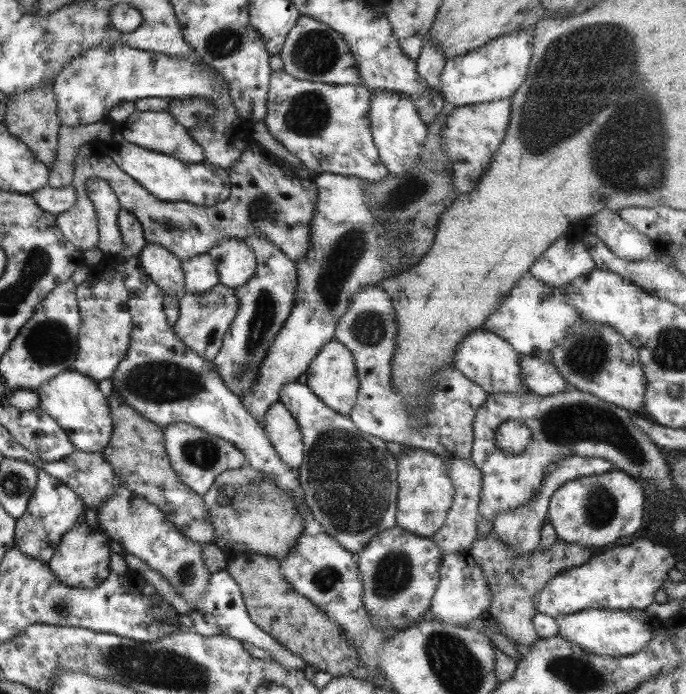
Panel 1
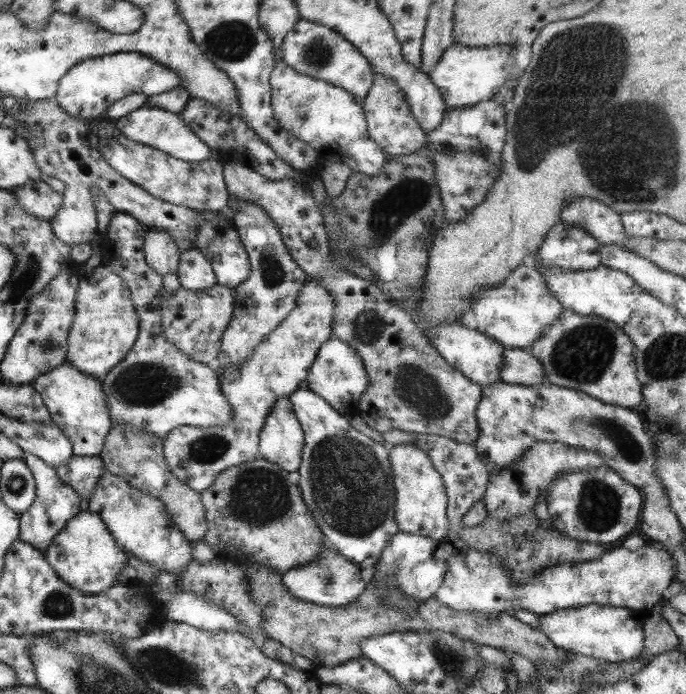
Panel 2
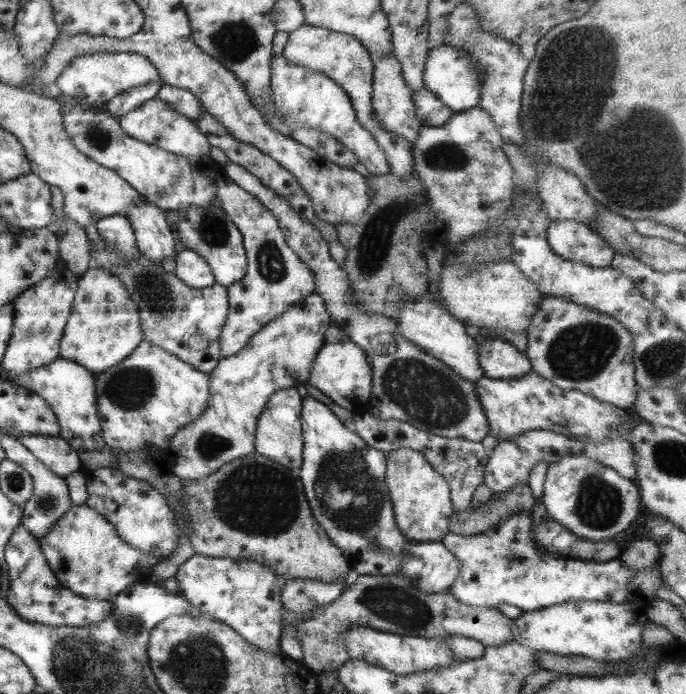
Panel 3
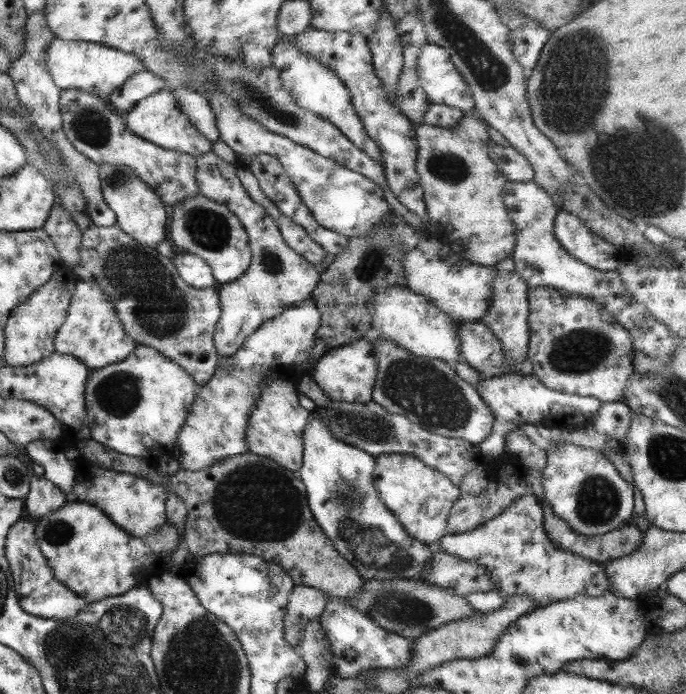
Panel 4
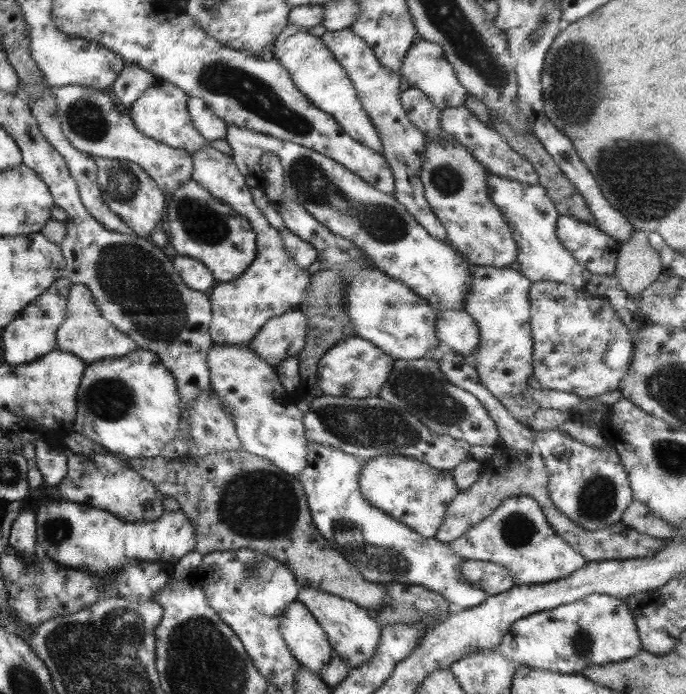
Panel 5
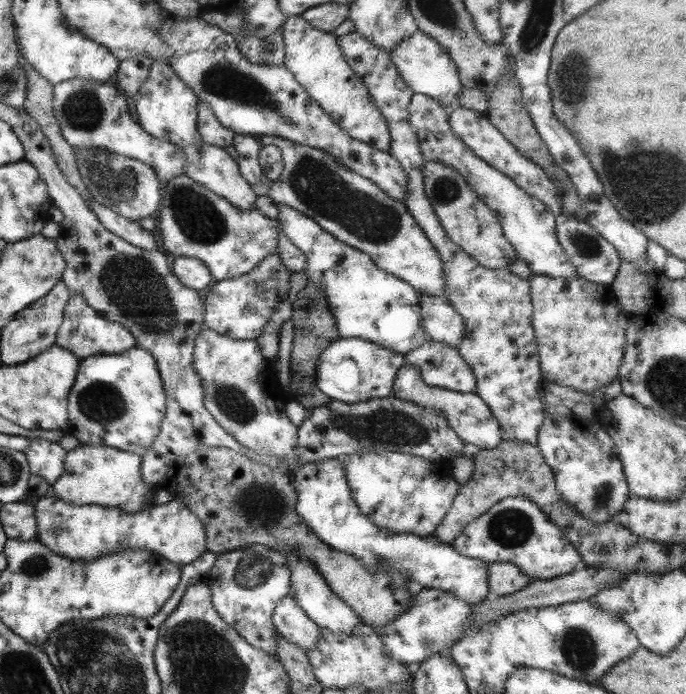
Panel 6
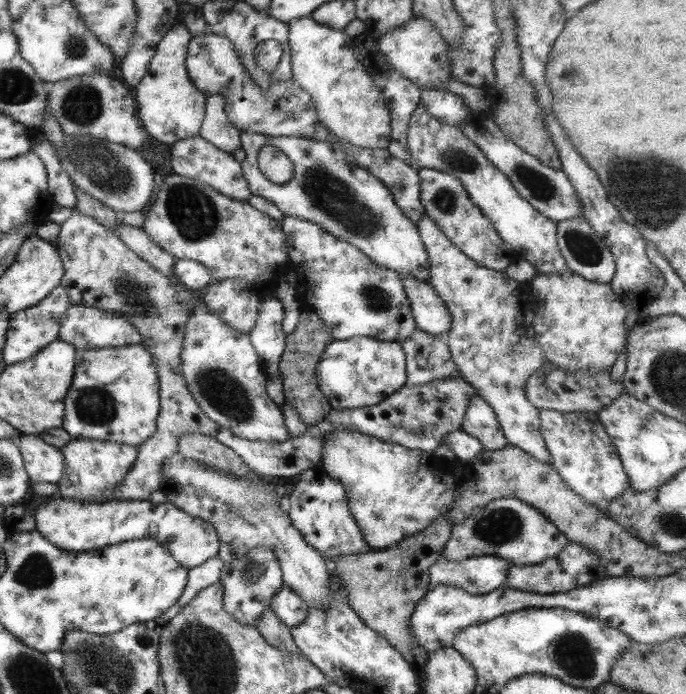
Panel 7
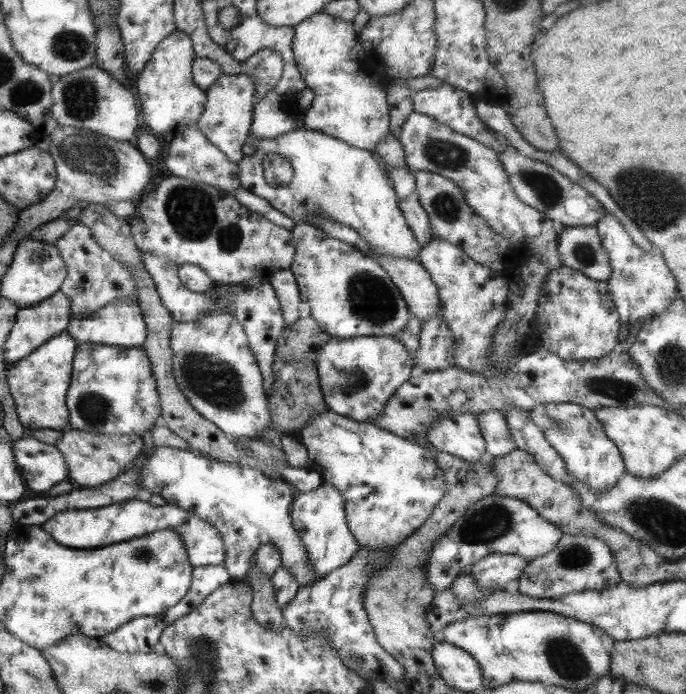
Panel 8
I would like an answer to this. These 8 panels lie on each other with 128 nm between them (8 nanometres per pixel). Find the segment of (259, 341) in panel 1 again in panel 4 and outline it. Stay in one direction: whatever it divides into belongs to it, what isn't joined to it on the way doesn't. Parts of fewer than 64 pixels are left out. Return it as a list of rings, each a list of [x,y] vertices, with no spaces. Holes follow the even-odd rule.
[[[211,151],[194,158],[194,161],[199,193],[213,202],[221,203],[241,222],[251,253],[247,270],[232,284],[218,286],[221,316],[213,331],[213,344],[220,358],[231,357],[243,344],[244,338],[255,332],[262,322],[311,298],[319,282],[319,272],[285,244],[277,225],[259,204],[249,198],[235,173],[237,164],[231,165]]]

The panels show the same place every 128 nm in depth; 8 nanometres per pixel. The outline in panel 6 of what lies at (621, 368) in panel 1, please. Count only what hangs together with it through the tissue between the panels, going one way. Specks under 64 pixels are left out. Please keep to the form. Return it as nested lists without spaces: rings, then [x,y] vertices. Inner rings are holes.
[[[531,275],[526,281],[532,302],[531,328],[537,342],[541,378],[575,391],[589,392],[618,377],[629,314],[617,302],[610,285],[591,283],[578,277],[549,278],[543,275]]]

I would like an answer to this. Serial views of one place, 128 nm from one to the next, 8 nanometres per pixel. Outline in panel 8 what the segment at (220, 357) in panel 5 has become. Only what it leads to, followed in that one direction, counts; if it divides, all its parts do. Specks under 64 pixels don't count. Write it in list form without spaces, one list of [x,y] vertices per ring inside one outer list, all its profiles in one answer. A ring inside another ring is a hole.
[[[211,308],[205,316],[191,322],[172,321],[169,346],[172,351],[172,374],[188,403],[205,420],[213,423],[230,438],[257,439],[269,425],[268,397],[263,392],[263,379],[240,322],[227,311]]]

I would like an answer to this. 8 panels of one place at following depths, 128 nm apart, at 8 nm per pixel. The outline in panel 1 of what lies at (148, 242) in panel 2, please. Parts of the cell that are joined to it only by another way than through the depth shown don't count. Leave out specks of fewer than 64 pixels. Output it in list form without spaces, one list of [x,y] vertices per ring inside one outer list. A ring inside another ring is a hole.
[[[147,243],[139,252],[139,263],[147,277],[161,289],[161,296],[171,295],[179,300],[184,295],[184,278],[181,261],[167,249]]]

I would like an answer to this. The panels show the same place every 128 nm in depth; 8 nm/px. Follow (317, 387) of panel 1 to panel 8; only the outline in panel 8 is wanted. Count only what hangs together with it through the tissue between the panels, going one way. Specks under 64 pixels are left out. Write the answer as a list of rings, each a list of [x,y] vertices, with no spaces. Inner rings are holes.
[[[330,337],[321,345],[316,362],[318,385],[327,410],[366,423],[381,412],[381,406],[411,376],[412,369],[410,353],[395,337]]]

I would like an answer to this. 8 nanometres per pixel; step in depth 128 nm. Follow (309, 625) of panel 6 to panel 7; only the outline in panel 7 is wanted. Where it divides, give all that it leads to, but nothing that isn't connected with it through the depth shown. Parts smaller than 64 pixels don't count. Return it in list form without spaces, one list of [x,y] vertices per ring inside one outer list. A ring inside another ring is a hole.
[[[284,585],[278,589],[278,592],[271,598],[269,604],[273,614],[289,630],[304,622],[306,614],[309,612],[305,602]]]

